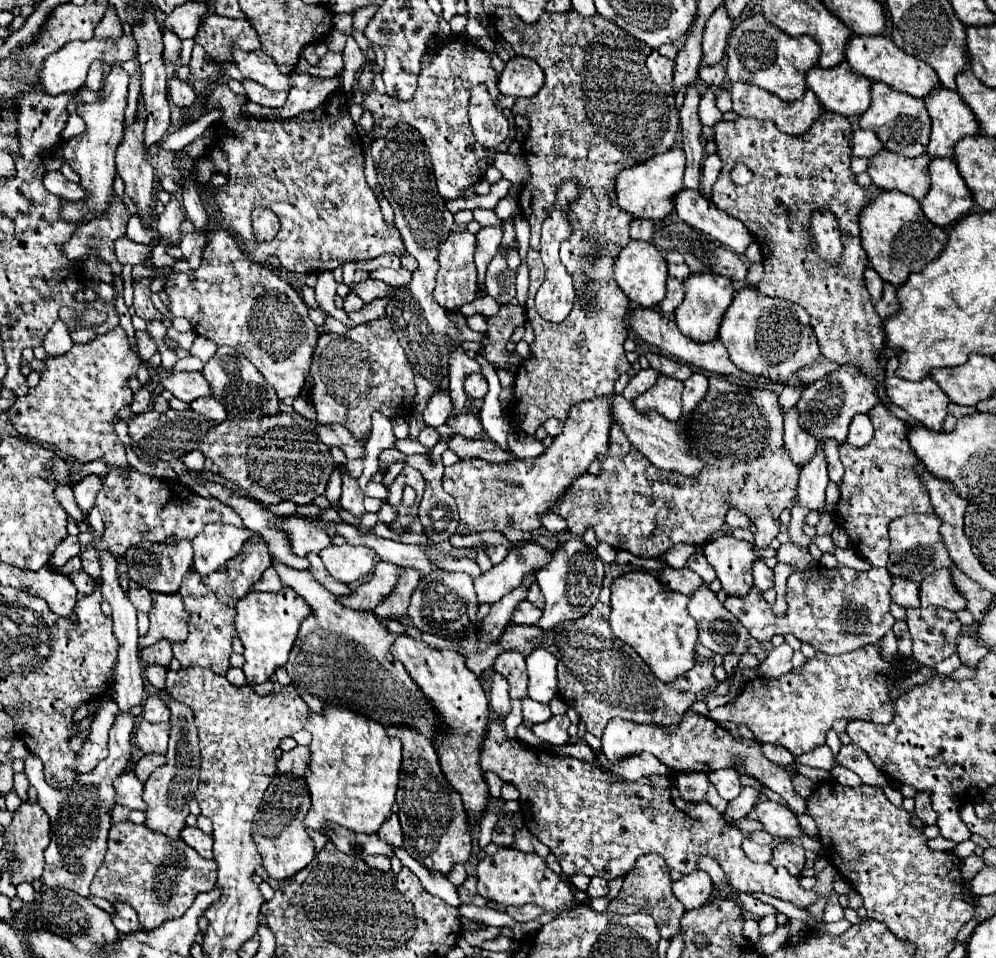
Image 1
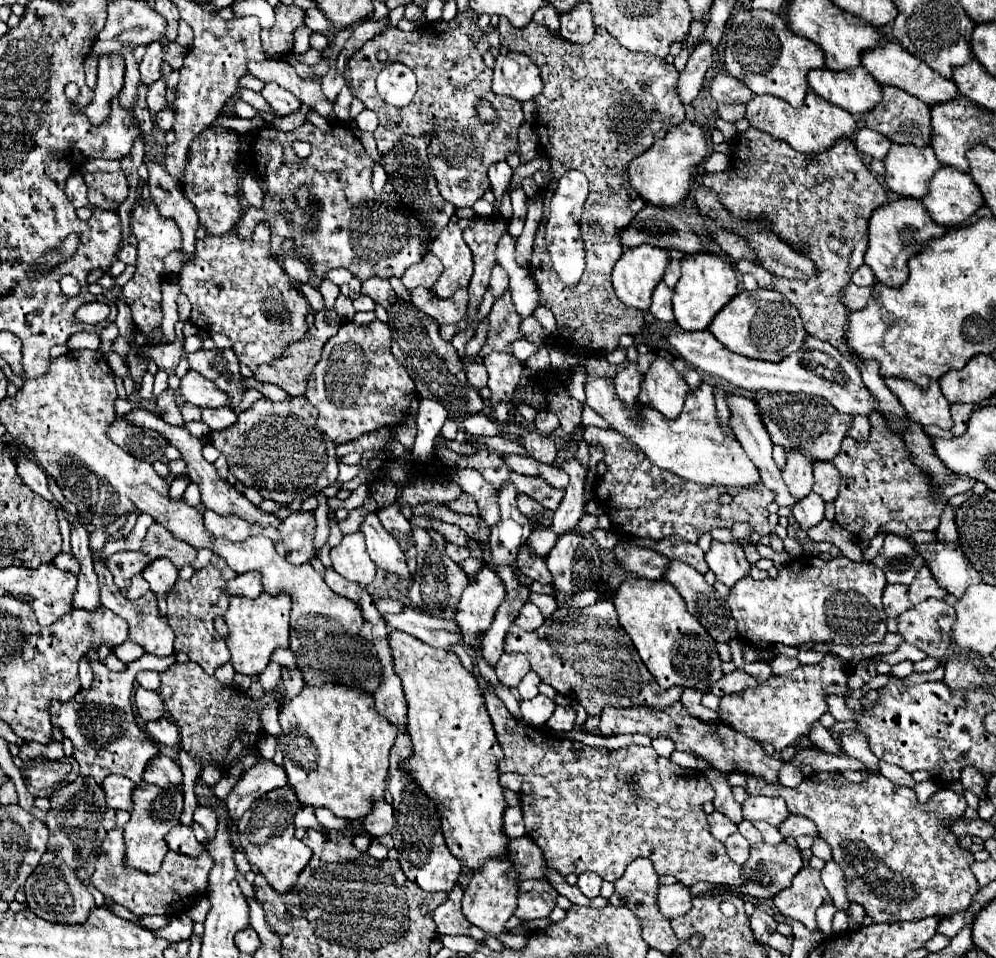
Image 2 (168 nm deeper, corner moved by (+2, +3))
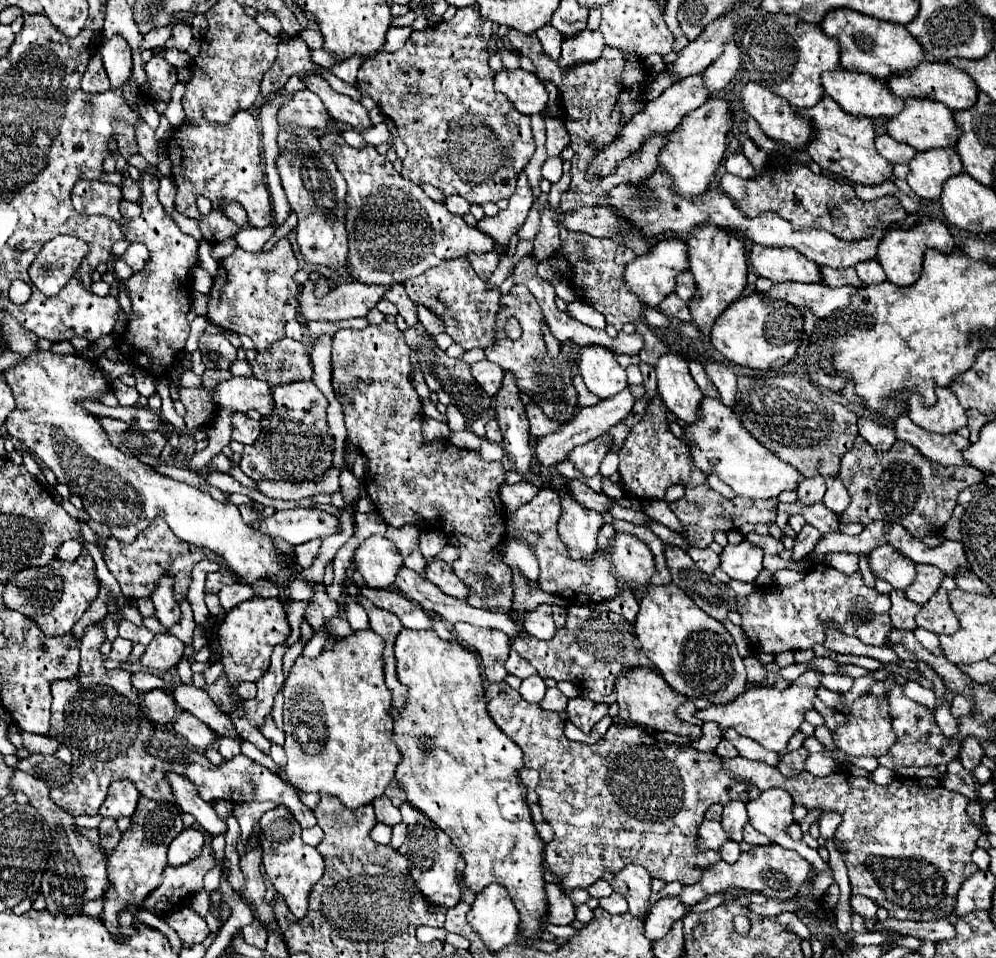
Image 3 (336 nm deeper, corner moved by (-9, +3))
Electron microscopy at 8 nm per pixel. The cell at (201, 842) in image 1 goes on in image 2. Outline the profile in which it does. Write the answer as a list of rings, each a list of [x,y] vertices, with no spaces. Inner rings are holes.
[[[177,825],[173,827],[167,835],[165,835],[165,843],[171,851],[175,853],[183,853],[189,857],[197,857],[205,851],[205,847],[195,839],[193,829],[187,825]]]

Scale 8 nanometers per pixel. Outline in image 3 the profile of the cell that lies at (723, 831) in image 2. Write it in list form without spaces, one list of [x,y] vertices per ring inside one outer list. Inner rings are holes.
[[[704,821],[700,825],[700,847],[720,849],[728,841],[728,833],[720,821]]]

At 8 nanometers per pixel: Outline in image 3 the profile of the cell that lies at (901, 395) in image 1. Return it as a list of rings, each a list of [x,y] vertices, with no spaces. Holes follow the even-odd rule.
[[[938,387],[936,397],[936,405],[926,407],[924,399],[918,393],[910,393],[908,407],[912,421],[922,429],[934,433],[954,433],[960,427],[966,427],[966,411],[950,387]]]

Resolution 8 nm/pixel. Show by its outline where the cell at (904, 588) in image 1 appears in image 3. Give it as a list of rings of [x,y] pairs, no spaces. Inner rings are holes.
[[[894,589],[890,593],[890,601],[892,601],[892,607],[890,607],[892,625],[896,629],[910,629],[910,631],[914,631],[916,629],[914,617],[920,611],[920,605],[914,603],[914,601],[910,601],[906,597],[906,593],[904,591],[898,591],[898,589]]]

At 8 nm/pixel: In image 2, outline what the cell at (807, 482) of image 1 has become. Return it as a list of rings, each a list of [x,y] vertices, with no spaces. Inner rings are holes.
[[[809,493],[805,499],[801,499],[793,507],[793,517],[795,517],[795,521],[797,521],[801,531],[809,531],[817,523],[821,523],[823,521],[823,513],[825,513],[825,503],[815,493]]]

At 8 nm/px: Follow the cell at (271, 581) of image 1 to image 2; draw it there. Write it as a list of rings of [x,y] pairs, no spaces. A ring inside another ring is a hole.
[[[257,573],[237,575],[225,587],[227,595],[241,595],[241,597],[251,597],[251,599],[257,599],[261,595],[261,591],[263,591],[261,577]]]

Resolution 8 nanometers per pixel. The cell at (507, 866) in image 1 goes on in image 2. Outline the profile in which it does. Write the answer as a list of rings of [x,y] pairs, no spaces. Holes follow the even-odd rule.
[[[489,859],[483,869],[479,873],[475,873],[465,889],[465,897],[463,897],[463,915],[465,919],[479,927],[485,935],[497,937],[505,931],[505,923],[507,919],[513,915],[515,907],[517,907],[517,869],[515,865],[509,861],[501,861],[501,859]]]

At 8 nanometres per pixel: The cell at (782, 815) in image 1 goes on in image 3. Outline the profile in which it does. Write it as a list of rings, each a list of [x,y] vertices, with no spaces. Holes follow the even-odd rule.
[[[784,789],[764,791],[764,793],[760,793],[758,799],[746,803],[750,825],[756,831],[760,831],[772,839],[778,833],[784,833],[784,829],[790,823],[794,823],[792,805],[794,805],[794,801],[792,801],[790,793]]]

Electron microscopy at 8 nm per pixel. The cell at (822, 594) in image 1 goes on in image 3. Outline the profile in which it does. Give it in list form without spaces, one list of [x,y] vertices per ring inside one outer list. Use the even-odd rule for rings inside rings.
[[[816,563],[804,579],[794,585],[768,585],[758,587],[748,597],[738,597],[738,613],[742,615],[742,629],[754,649],[762,653],[782,653],[790,649],[808,649],[816,643],[822,643],[828,629],[842,631],[844,635],[852,635],[866,645],[888,645],[888,635],[894,629],[890,621],[890,597],[886,593],[878,593],[868,587],[860,575],[860,571],[852,575],[844,575],[826,563]]]

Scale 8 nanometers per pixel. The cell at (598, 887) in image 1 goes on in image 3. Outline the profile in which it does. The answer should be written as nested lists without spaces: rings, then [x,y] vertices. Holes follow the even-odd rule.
[[[598,879],[592,887],[588,887],[588,893],[590,893],[590,897],[600,899],[600,897],[608,897],[612,893],[612,887],[606,879]]]

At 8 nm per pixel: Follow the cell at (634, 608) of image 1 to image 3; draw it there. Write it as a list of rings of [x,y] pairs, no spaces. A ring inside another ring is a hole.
[[[674,583],[648,587],[640,601],[634,627],[646,657],[656,665],[660,675],[676,693],[692,699],[700,697],[712,703],[726,703],[744,691],[746,671],[732,635],[720,621],[700,611],[700,607],[696,607],[696,603],[692,603],[692,599]]]

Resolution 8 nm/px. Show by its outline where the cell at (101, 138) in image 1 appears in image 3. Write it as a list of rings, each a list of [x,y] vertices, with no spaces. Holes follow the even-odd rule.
[[[108,39],[100,49],[112,89],[122,87],[132,73],[132,50],[124,39]]]

